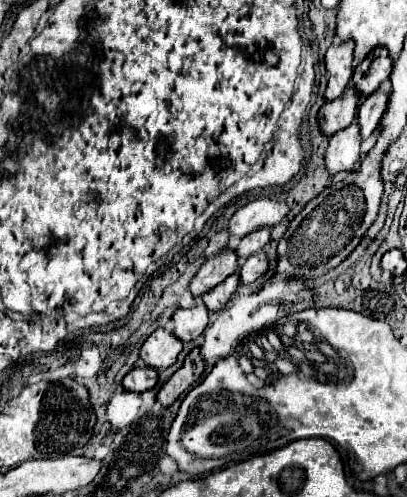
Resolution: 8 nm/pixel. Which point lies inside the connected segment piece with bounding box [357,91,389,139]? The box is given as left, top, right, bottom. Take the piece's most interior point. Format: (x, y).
(371, 107)

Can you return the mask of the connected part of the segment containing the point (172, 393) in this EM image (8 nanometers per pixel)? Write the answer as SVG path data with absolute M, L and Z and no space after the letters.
M199 347L191 349L191 353L185 357L185 363L181 369L177 369L159 389L157 393L157 403L161 403L163 407L169 407L181 393L185 393L191 385L195 385L195 381L201 377L201 373L205 371L205 363L199 355Z

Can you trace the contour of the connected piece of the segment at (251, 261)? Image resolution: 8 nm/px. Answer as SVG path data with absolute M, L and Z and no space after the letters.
M257 251L255 255L251 255L241 271L239 271L239 277L241 277L241 283L253 283L255 279L259 279L263 273L267 271L267 257L263 251Z

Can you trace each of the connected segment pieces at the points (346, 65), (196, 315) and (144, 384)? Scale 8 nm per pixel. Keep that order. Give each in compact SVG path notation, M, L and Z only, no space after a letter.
M351 41L335 43L325 53L325 67L327 67L327 89L325 89L325 101L337 99L337 95L343 93L347 83L353 75L353 45Z
M197 303L191 309L175 309L173 313L173 323L175 323L175 337L181 339L183 343L189 343L193 339L197 339L205 327L207 327L207 307L203 303Z
M151 367L133 369L133 371L129 371L129 373L123 377L123 381L121 381L123 389L127 389L127 391L137 391L137 393L143 393L143 391L147 391L147 389L153 389L155 383L157 383L157 371L151 369Z

